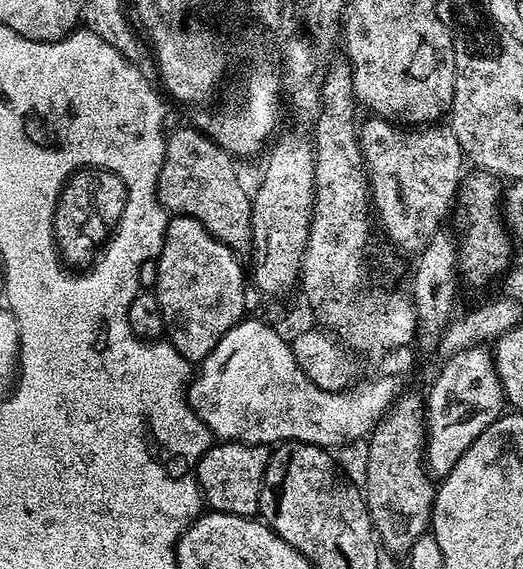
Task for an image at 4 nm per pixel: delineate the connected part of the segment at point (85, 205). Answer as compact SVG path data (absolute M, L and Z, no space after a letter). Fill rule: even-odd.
M91 167L74 173L60 194L55 215L57 249L60 250L63 262L74 269L89 266L95 260L98 246L120 224L127 202L128 188L117 173Z

